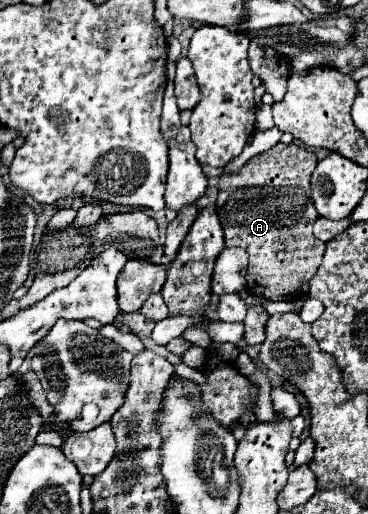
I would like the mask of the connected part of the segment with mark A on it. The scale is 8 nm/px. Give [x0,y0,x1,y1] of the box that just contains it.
[218,144,326,300]

